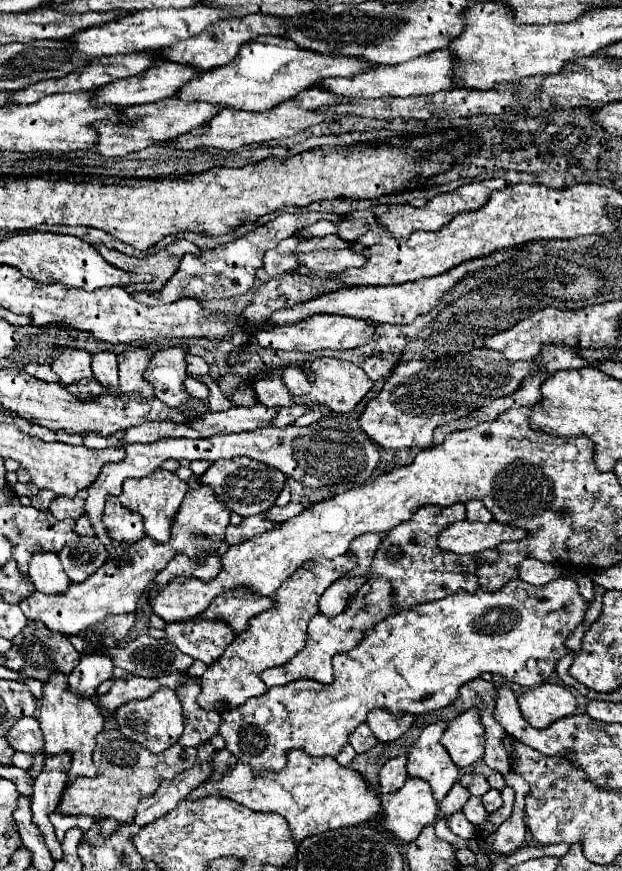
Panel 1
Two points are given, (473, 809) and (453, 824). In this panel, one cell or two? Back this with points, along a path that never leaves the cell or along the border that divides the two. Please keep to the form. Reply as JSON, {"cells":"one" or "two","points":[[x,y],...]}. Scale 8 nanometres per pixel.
{"cells":"two","points":[[462,811],[466,815],[466,818],[472,824],[474,824],[474,826],[477,827]]}

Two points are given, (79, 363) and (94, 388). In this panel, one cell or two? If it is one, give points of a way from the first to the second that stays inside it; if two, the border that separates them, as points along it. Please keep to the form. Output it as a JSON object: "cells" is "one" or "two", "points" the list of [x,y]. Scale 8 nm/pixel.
{"cells":"two","points":[[67,387],[67,385],[76,383],[77,381],[82,381],[83,379],[94,378]]}

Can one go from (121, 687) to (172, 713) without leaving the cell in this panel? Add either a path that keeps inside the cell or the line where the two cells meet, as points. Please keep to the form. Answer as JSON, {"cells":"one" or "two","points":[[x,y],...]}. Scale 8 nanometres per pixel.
{"cells":"two","points":[[114,715],[120,706],[132,700],[143,700],[151,696],[156,690],[160,690],[160,688],[168,687],[175,691]]}

